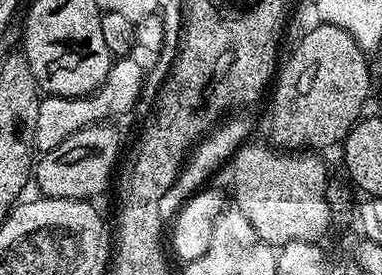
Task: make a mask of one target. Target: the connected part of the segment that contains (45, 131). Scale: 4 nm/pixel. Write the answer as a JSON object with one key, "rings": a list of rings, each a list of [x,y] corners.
{"rings":[[[119,56],[114,59],[104,82],[91,94],[78,98],[47,96],[37,108],[37,132],[35,133],[35,149],[40,155],[48,154],[61,140],[73,136],[86,126],[106,123],[114,114],[134,111],[145,77],[145,66],[135,56]]]}

